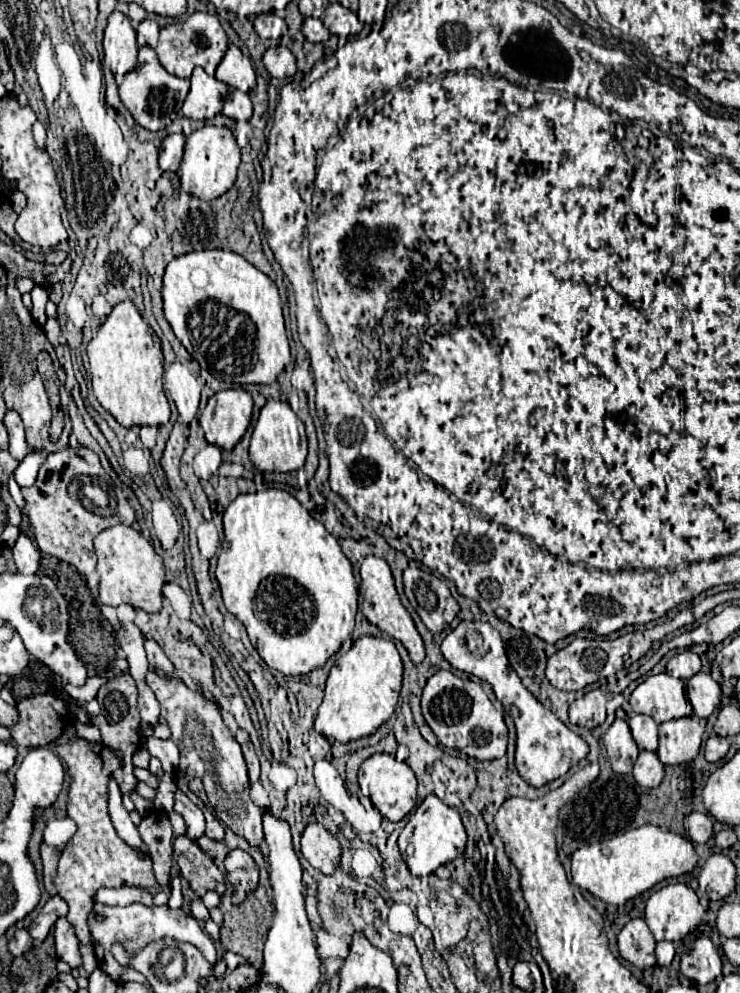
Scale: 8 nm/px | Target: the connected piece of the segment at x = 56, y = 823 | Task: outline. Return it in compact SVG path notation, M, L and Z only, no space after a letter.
M53 818L47 822L43 830L43 838L49 846L63 850L75 832L77 832L77 824L71 818Z

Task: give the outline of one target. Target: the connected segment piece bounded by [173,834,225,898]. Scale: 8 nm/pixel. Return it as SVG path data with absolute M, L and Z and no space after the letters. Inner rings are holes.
M175 836L173 842L175 860L181 868L181 876L191 884L191 890L197 896L205 896L207 890L217 890L219 894L225 892L223 872L213 864L213 860L201 852L195 840L189 836Z

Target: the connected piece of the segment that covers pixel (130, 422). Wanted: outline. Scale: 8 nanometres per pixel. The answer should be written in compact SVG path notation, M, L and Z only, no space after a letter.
M131 300L119 302L87 346L93 394L99 404L123 426L153 426L169 422L171 408L163 392L161 344Z

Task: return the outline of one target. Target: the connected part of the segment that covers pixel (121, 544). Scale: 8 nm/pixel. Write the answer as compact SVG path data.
M123 524L107 528L95 538L95 552L99 558L97 572L101 576L99 582L101 604L115 608L121 604L129 604L135 610L145 610L149 614L161 612L165 566L163 566L163 558L155 552L151 542L141 532Z

